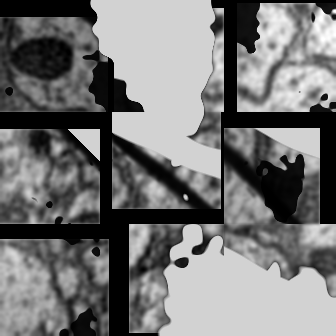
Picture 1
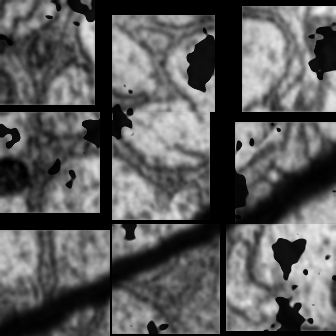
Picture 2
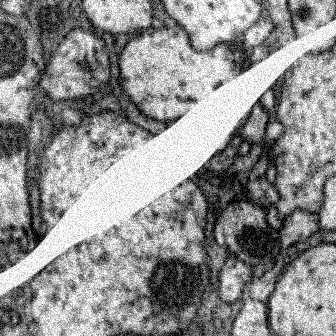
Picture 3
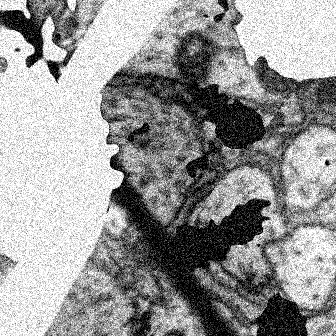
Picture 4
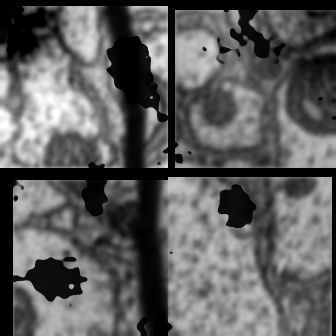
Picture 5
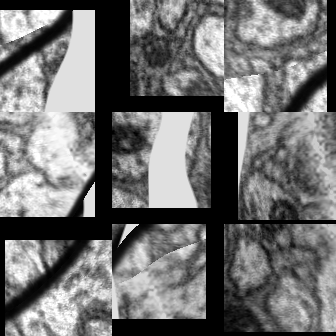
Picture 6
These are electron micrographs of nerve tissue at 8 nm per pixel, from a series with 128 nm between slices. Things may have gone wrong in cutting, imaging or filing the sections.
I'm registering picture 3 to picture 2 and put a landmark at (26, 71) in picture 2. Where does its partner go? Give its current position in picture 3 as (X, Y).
(36, 38)

